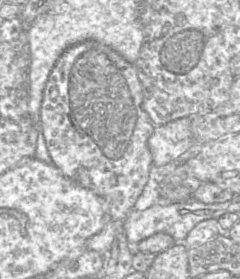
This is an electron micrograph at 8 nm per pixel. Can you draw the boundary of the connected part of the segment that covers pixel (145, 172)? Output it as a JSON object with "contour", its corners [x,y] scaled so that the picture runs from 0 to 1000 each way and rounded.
{"contour":[[[404,147],[292,165],[242,208],[196,283],[167,437],[217,588],[275,638],[404,699],[463,792],[517,792],[621,645],[633,556],[617,498],[646,462],[596,391],[596,319],[567,237]]]}

